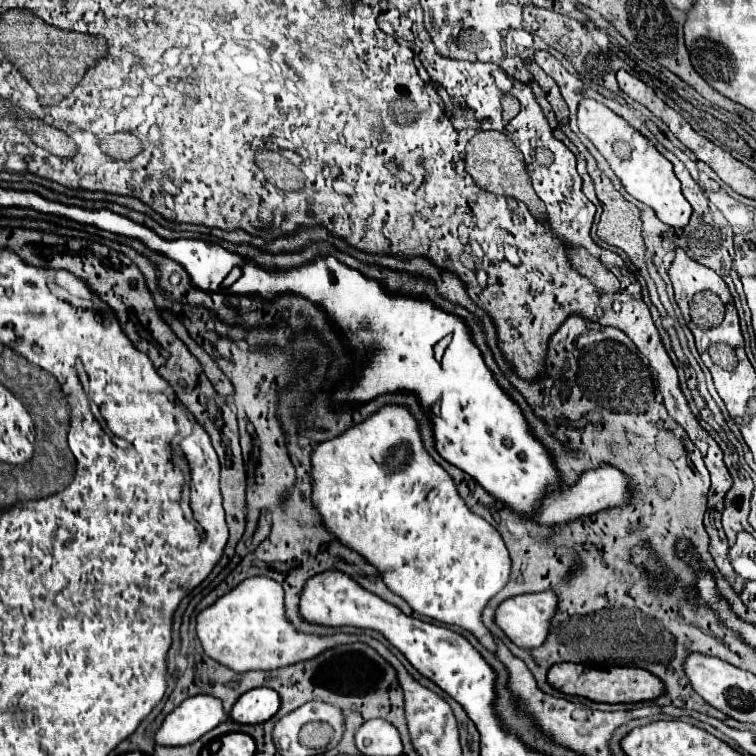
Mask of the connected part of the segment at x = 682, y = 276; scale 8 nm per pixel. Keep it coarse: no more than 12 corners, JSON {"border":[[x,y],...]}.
{"border":[[682,249],[668,269],[674,297],[688,299],[702,289],[726,301],[726,317],[738,321],[724,279],[690,259]]}

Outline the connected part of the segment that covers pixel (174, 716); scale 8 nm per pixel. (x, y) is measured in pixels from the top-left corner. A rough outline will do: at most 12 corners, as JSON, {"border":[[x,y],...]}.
{"border":[[194,695],[166,715],[162,747],[190,745],[224,719],[216,697]]}

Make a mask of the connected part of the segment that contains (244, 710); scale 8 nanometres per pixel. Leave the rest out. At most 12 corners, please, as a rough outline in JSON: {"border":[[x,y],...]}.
{"border":[[274,689],[244,693],[230,709],[236,723],[268,721],[280,707]]}

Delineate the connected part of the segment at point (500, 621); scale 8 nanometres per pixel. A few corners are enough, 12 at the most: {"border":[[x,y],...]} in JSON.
{"border":[[510,597],[494,621],[514,645],[544,643],[558,599]]}

